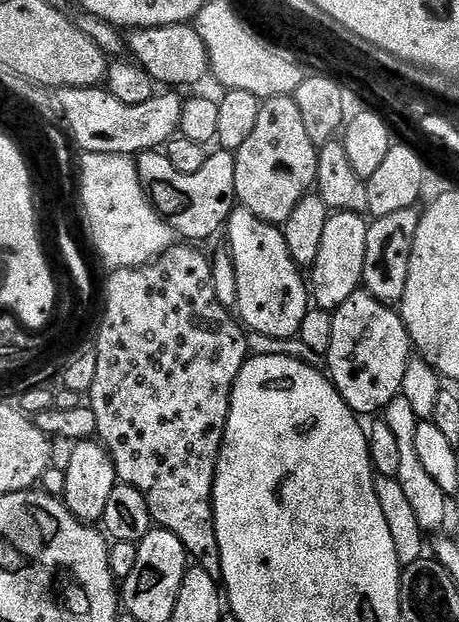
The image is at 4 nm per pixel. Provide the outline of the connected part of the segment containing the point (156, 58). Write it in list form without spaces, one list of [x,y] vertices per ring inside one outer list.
[[[194,24],[166,25],[165,27],[149,27],[133,29],[126,34],[126,48],[152,81],[163,87],[179,87],[175,85],[195,85],[198,81],[208,80],[211,64],[205,51],[205,43],[201,43],[201,35]]]

